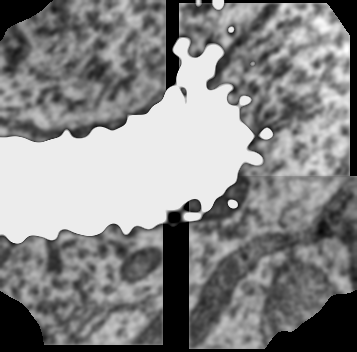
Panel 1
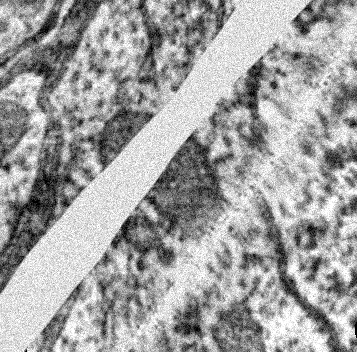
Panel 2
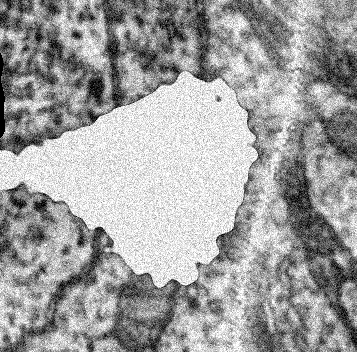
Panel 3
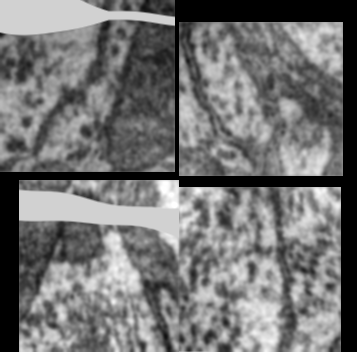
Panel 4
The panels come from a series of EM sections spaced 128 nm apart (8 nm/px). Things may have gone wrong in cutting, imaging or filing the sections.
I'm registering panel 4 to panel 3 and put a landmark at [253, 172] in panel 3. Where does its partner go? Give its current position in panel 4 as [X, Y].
[239, 165]

